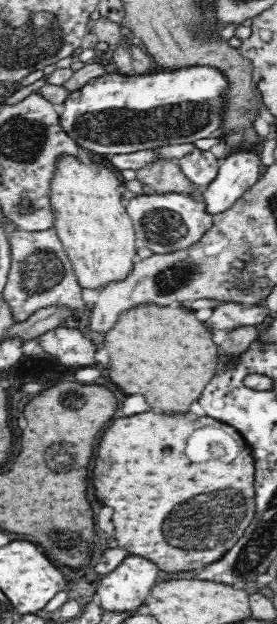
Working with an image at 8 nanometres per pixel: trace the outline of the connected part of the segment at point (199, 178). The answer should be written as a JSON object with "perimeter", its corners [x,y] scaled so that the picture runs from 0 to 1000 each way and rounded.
{"perimeter":[[[711,237],[639,258],[668,284],[704,295],[751,298],[787,279],[794,256],[755,242]]]}

